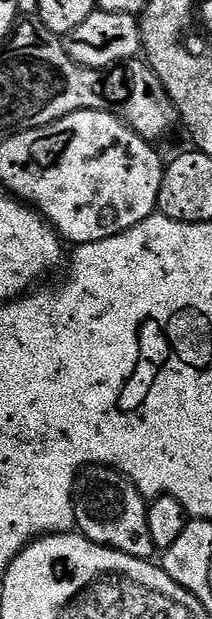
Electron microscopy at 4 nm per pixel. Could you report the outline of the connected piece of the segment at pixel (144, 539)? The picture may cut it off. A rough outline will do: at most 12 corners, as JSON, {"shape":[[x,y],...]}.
{"shape":[[121,472],[76,477],[76,528],[139,560],[157,555],[146,497]]}

